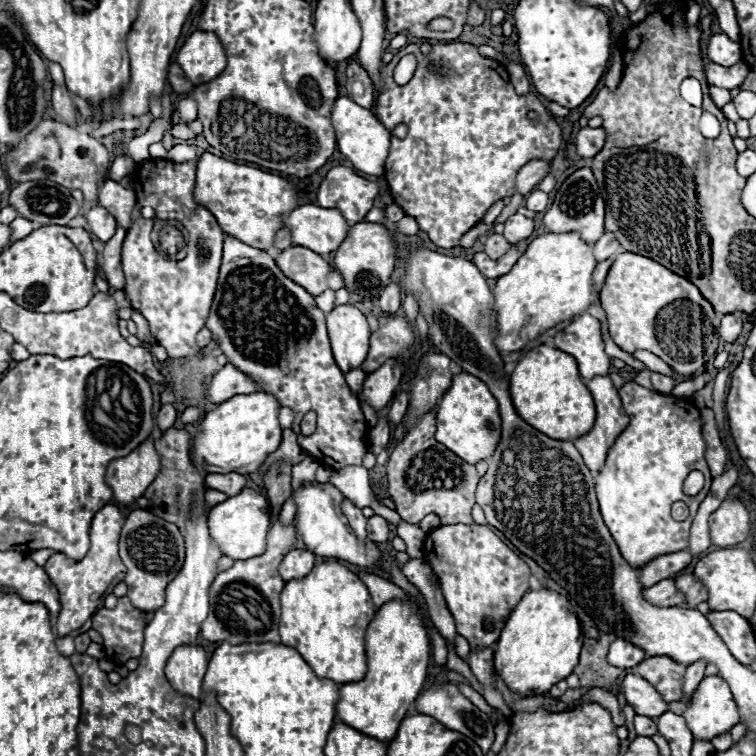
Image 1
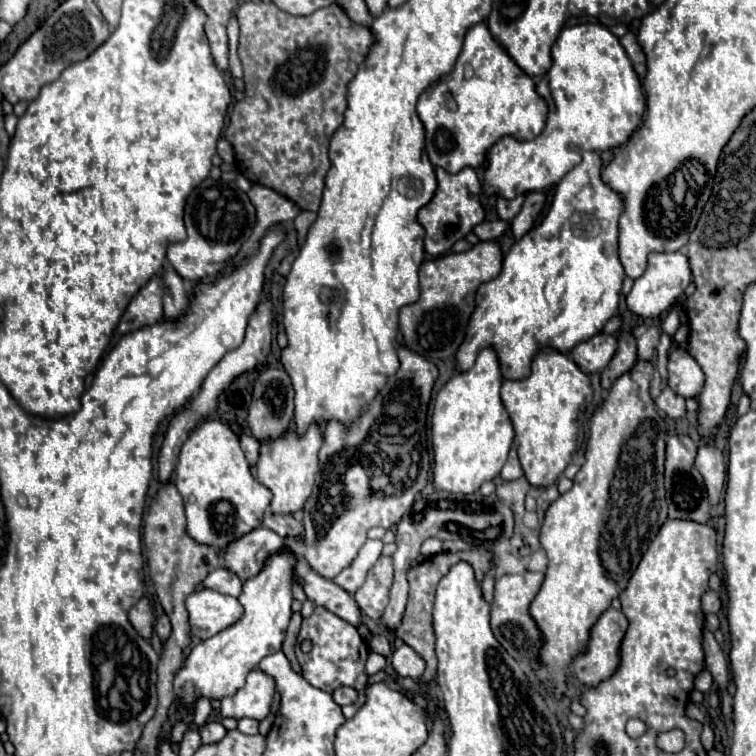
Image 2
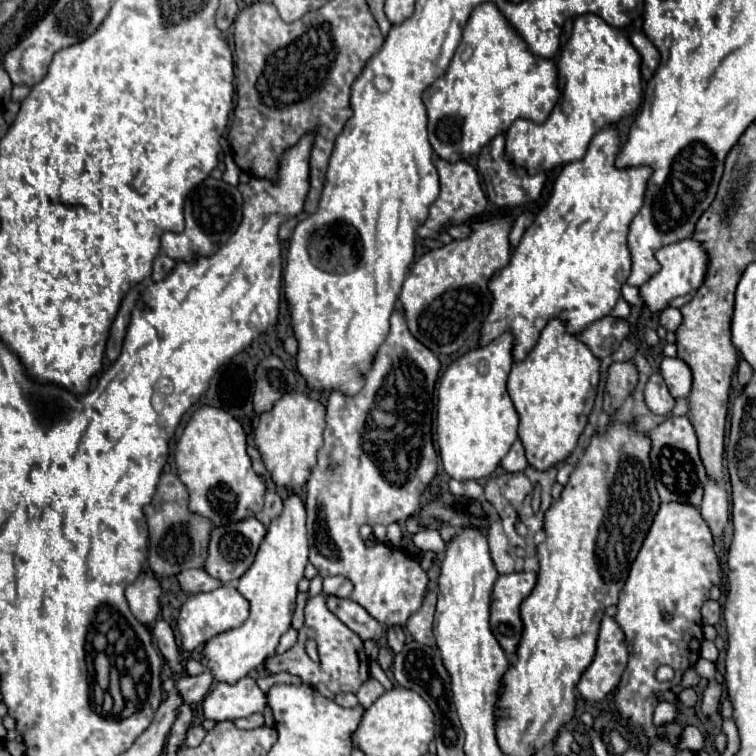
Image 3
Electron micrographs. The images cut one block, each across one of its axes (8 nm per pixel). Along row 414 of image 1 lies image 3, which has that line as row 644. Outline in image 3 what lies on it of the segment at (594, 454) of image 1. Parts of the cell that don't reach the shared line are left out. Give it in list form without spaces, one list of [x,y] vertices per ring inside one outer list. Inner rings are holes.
[[[612,616],[602,618],[596,656],[582,672],[578,690],[586,700],[604,700],[620,682],[628,664],[628,646],[622,628]]]

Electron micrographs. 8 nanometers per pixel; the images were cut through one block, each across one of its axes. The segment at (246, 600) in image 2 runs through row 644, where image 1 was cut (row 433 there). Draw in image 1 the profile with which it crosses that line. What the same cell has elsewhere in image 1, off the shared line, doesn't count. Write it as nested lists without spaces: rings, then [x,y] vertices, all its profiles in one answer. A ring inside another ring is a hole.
[[[266,392],[236,394],[230,400],[218,404],[206,412],[196,426],[192,444],[192,462],[206,474],[250,474],[256,472],[262,462],[272,454],[282,440],[282,428],[278,424],[278,408],[274,396]]]

